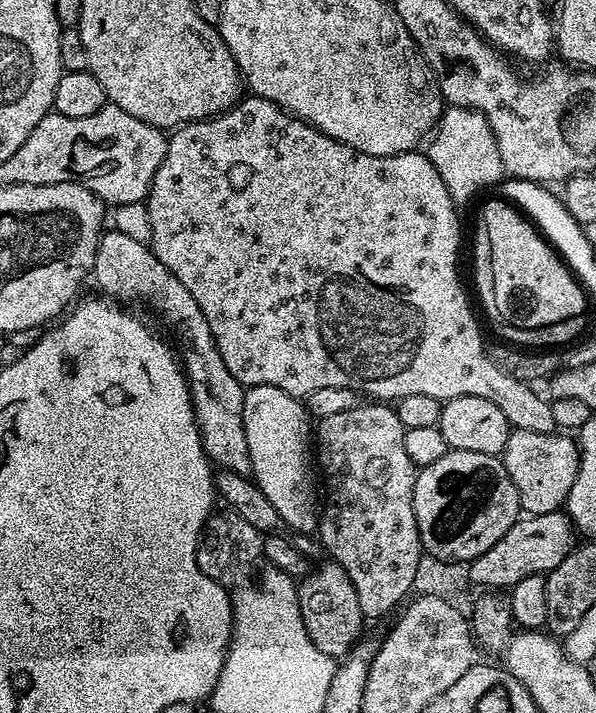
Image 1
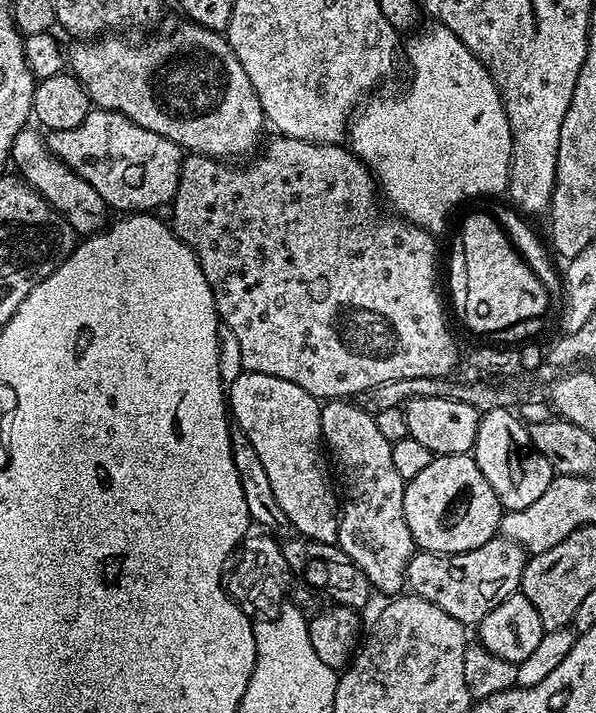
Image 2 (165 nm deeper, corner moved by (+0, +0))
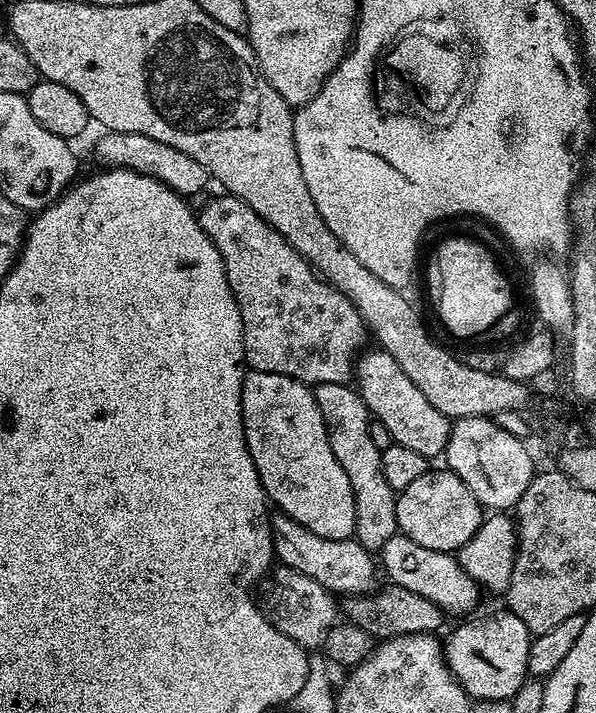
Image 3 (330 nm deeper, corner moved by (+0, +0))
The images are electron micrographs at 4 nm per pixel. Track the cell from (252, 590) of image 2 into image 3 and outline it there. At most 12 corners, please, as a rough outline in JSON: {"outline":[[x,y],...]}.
{"outline":[[273,567],[261,612],[286,638],[319,649],[337,597],[314,578]]}

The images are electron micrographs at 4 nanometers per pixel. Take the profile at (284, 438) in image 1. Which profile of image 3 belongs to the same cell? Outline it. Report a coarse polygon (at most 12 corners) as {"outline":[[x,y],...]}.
{"outline":[[249,371],[240,401],[264,495],[322,538],[356,530],[315,391]]}

